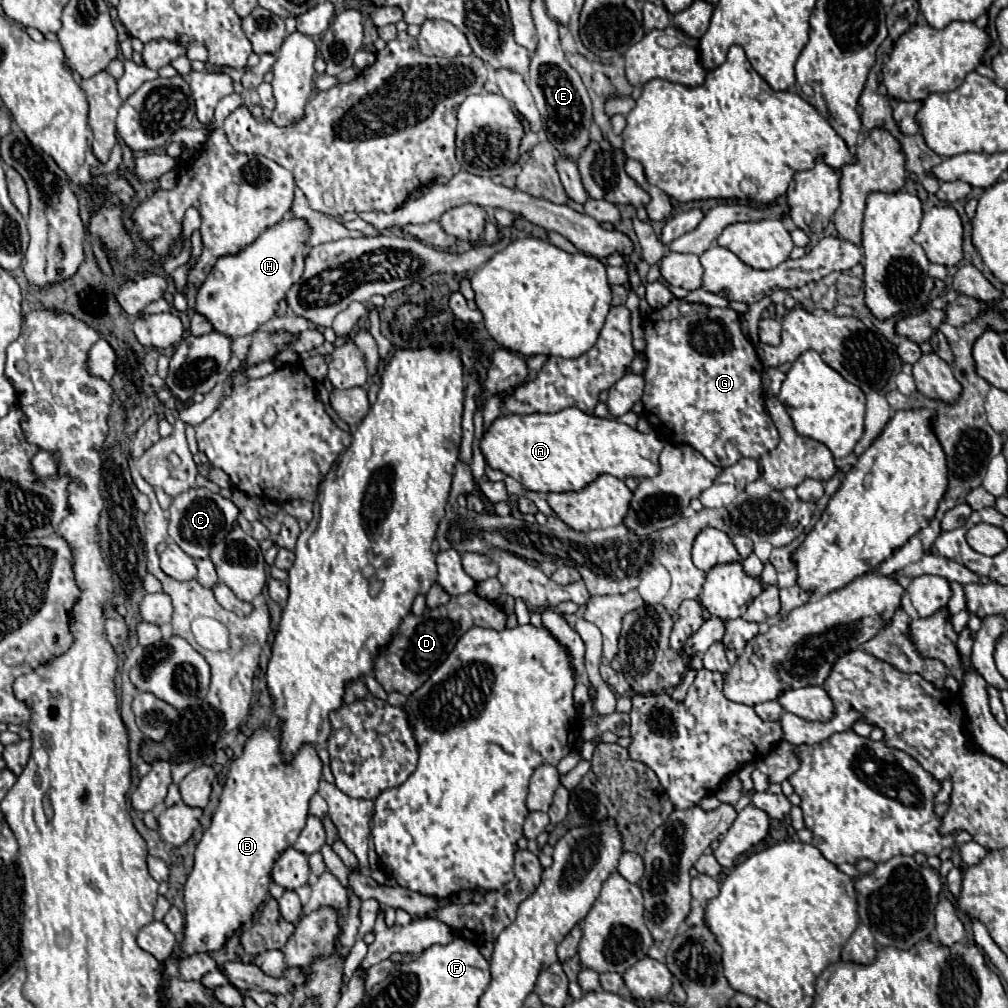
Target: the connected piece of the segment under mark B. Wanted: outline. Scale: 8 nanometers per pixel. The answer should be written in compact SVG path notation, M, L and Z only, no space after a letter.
M256 729L248 739L244 753L228 761L228 779L220 797L220 805L212 817L212 825L206 829L194 853L194 869L184 885L184 937L178 945L178 953L172 953L174 961L190 957L194 953L212 953L224 947L224 943L234 935L234 931L252 919L256 909L268 895L270 871L280 853L294 845L306 823L306 809L310 797L318 789L322 777L322 761L314 745L304 745L290 765L282 763L280 755L280 729Z

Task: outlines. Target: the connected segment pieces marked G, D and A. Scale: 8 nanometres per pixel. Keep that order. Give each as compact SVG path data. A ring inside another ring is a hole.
M672 299L670 305L666 305L660 311L654 311L648 315L648 319L644 321L644 335L646 335L646 361L648 367L644 371L644 379L646 379L646 389L644 389L644 415L648 419L648 423L652 425L652 429L668 443L686 443L692 445L696 451L700 451L710 463L718 465L718 467L730 467L734 463L738 463L744 457L750 459L760 459L764 453L768 453L770 449L774 449L778 445L778 429L774 425L774 421L770 419L770 415L764 409L764 391L762 391L762 383L760 383L760 373L762 373L762 365L758 361L756 349L754 345L744 337L742 329L740 329L740 315L732 309L718 309L718 307L708 307L708 305L700 305L700 303L682 303L680 299Z
M476 591L452 597L448 605L426 609L422 617L408 613L402 619L400 631L394 635L390 645L378 655L374 663L374 677L386 689L386 693L398 691L402 695L414 693L438 665L452 653L458 637L472 627L486 627L502 631L506 627L506 613L492 601L482 599Z
M576 407L550 415L498 417L480 443L486 461L494 469L504 471L536 493L580 491L602 473L618 479L654 477L658 473L658 455L662 447L664 441L656 433L644 435L616 419L586 415Z

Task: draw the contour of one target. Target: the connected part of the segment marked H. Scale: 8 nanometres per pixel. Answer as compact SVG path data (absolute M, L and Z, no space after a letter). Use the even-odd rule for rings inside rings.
M286 217L280 223L268 227L254 243L246 245L236 255L220 257L206 281L196 293L196 311L206 317L214 331L236 339L260 329L276 315L278 303L288 289L300 279L304 271L304 245L310 235L310 227L304 219Z

